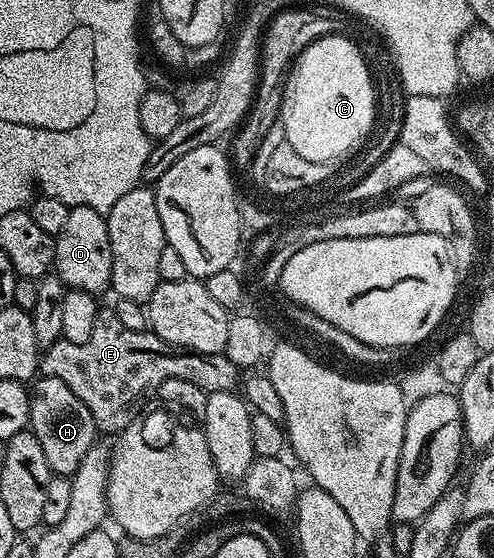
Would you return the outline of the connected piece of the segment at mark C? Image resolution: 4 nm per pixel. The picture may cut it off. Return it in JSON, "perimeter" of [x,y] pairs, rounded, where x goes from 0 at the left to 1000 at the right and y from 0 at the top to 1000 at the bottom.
{"perimeter":[[[690,59],[674,63],[660,63],[652,70],[642,70],[632,81],[623,81],[623,88],[615,88],[597,109],[595,118],[587,122],[579,136],[579,152],[571,159],[571,195],[567,201],[567,235],[591,267],[607,274],[621,289],[644,292],[676,292],[690,289],[711,276],[731,258],[733,251],[741,247],[741,240],[753,231],[757,222],[757,147],[749,143],[749,118],[741,113],[741,100],[735,86],[723,84],[709,70],[698,70]]]}

